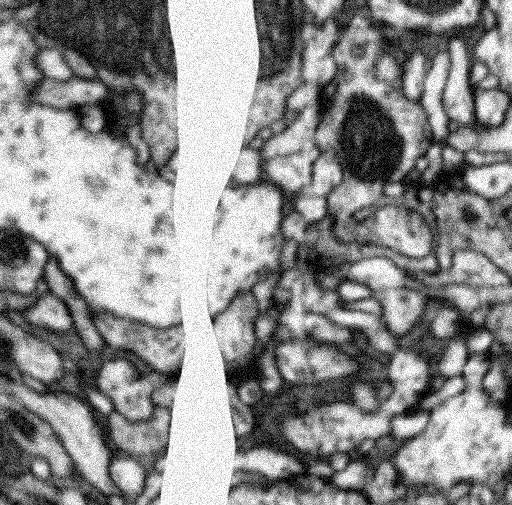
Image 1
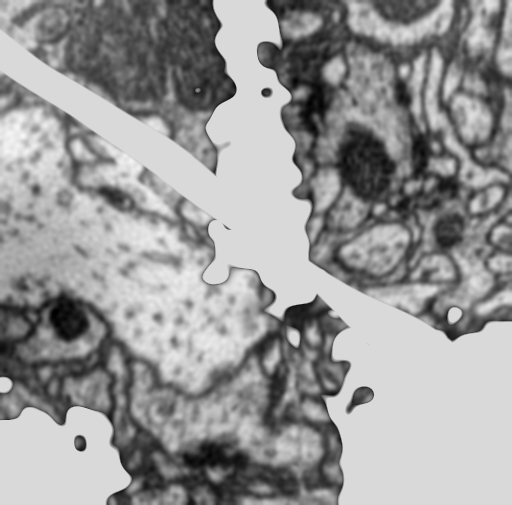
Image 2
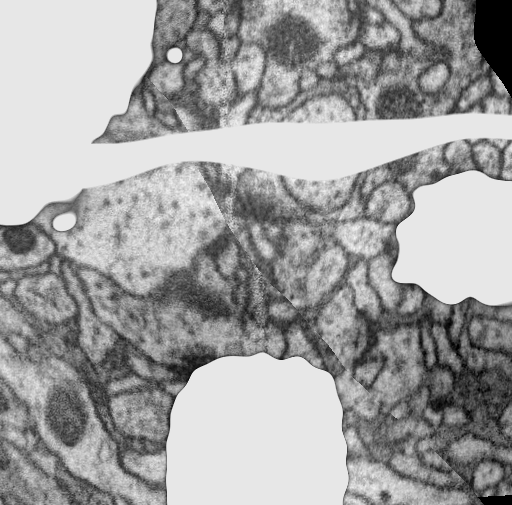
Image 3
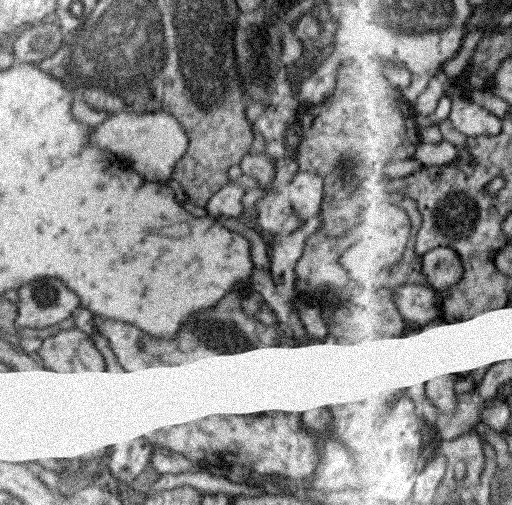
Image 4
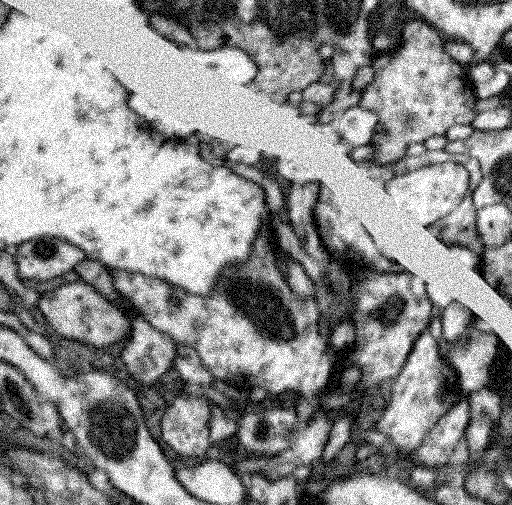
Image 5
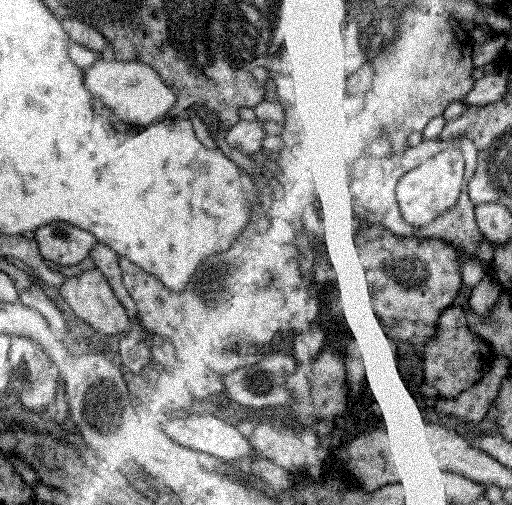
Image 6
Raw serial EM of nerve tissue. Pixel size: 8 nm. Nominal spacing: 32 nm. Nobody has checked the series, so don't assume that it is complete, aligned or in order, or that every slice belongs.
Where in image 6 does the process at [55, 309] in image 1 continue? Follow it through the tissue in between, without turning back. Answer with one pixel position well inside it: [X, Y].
[91, 299]

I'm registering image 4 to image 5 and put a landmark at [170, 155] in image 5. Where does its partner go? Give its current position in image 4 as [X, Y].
[151, 198]

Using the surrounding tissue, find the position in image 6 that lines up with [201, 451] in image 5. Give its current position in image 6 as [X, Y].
[187, 407]

